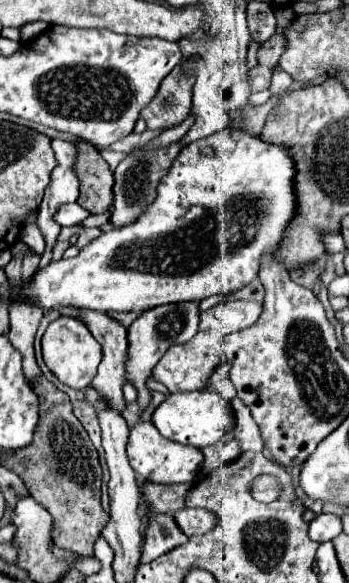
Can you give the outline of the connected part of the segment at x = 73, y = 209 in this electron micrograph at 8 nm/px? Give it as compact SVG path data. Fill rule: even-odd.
M64 204L54 214L54 220L60 226L72 226L72 224L82 224L88 216L90 216L90 212L84 210L82 206L78 206L78 204Z

